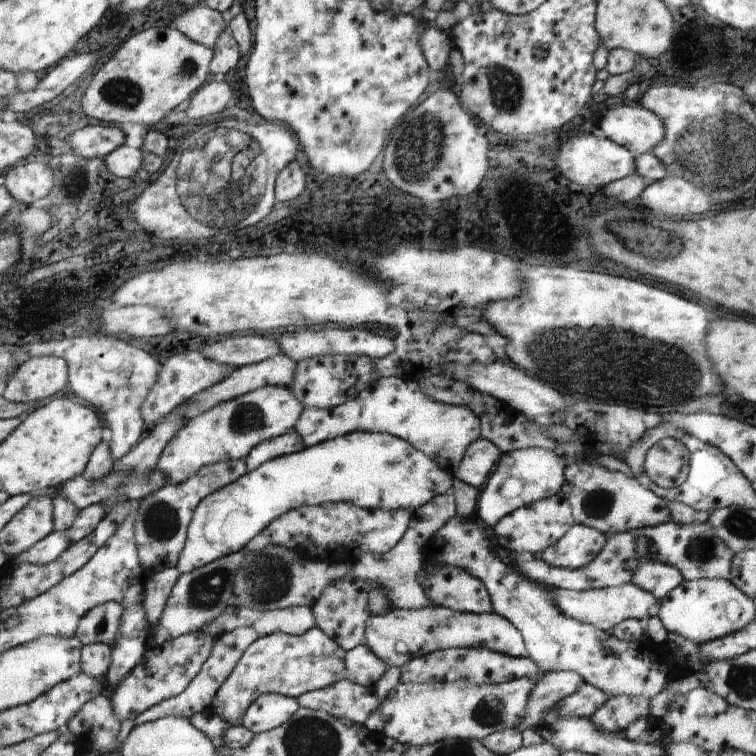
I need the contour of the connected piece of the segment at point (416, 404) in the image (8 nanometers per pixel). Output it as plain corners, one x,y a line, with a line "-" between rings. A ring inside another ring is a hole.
378,377
372,386
364,389
356,398
349,398
334,409
304,408
296,429
306,447
344,436
348,432
394,434
396,438
406,439
406,442
455,476
470,444
481,436
481,421
465,406
436,402
424,393
416,380

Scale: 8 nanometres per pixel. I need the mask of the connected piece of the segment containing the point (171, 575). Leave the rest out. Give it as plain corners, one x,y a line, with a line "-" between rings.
170,567
166,570
156,572
147,580
145,609
148,613
150,626
156,631
157,626
163,619
163,614
176,584
183,575
178,567

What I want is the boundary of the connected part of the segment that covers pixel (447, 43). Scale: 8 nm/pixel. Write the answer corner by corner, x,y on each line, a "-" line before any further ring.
433,24
433,26
424,30
420,44
430,68
434,69
434,72
440,76
442,68
448,64
448,56
450,56
450,50
452,50
450,36
442,34
440,29

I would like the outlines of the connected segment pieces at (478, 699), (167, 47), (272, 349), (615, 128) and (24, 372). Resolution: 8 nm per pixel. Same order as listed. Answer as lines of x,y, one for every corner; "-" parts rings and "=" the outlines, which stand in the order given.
543,672
521,679
514,679
500,684
475,685
466,679
451,683
432,681
431,683
398,683
382,701
379,706
380,716
383,720
381,734
389,736
402,744
424,746
431,745
451,738
462,740
480,740
499,730
514,729
520,725
522,716
528,713
528,702
538,680
=
152,27
130,37
117,53
99,70
82,97
82,109
92,118
114,124
144,124
151,128
162,122
168,112
178,108
208,82
216,51
205,44
196,42
181,30
168,27
=
234,335
228,336
228,338
224,338
224,340
202,348
202,352
209,359
232,366
232,368
236,369
248,365
255,365
263,360
272,358
274,355
282,354
282,350
276,340
269,340
262,335
240,336
239,338
236,338
=
640,104
609,109
599,120
599,128
606,139
637,155
650,153
666,134
664,120
=
44,355
26,361
8,382
4,396
9,401
35,403
50,396
61,396
70,387
69,362

